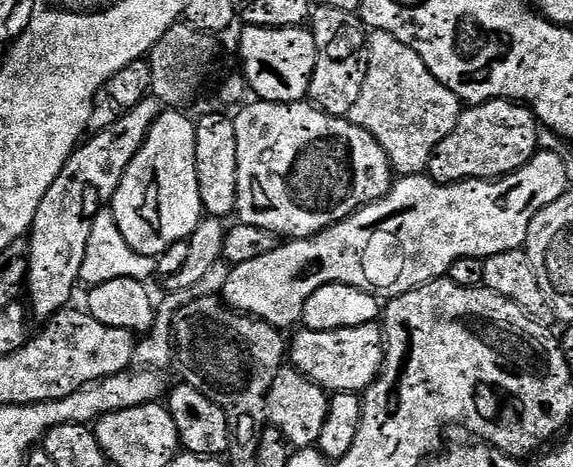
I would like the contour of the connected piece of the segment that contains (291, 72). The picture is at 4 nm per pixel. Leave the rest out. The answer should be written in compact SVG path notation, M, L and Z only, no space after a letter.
M246 25L243 30L238 41L238 53L242 56L240 73L249 92L254 92L255 98L276 103L307 100L318 58L313 32L306 27L265 29L255 25Z

